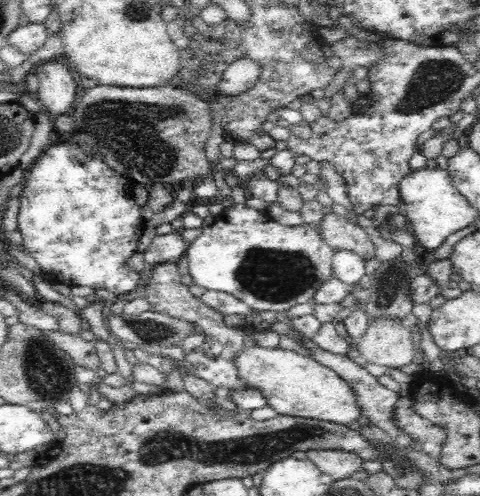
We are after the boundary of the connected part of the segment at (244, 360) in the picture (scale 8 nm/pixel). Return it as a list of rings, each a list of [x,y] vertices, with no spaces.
[[[249,345],[237,354],[237,369],[250,389],[264,396],[276,414],[350,426],[362,416],[354,390],[334,370],[295,351]]]

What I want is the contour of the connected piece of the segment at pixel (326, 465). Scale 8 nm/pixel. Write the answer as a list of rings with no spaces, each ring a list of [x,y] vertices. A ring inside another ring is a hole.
[[[312,449],[305,453],[324,474],[330,475],[334,480],[350,478],[354,472],[362,469],[364,462],[360,456],[340,449],[335,451]]]

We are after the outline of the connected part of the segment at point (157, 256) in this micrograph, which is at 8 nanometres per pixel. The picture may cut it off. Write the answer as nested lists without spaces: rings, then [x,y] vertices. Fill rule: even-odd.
[[[179,232],[156,235],[154,241],[144,252],[146,269],[166,262],[178,262],[185,255],[188,243]]]

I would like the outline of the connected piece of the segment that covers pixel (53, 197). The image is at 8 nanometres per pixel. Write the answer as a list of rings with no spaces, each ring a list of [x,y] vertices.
[[[70,142],[46,147],[31,164],[19,200],[17,230],[23,237],[26,254],[34,258],[51,282],[105,288],[117,298],[126,297],[139,285],[141,272],[134,271],[127,262],[137,252],[146,219],[135,200],[134,184],[125,177],[107,166],[102,156],[91,156],[82,150],[82,144]]]

